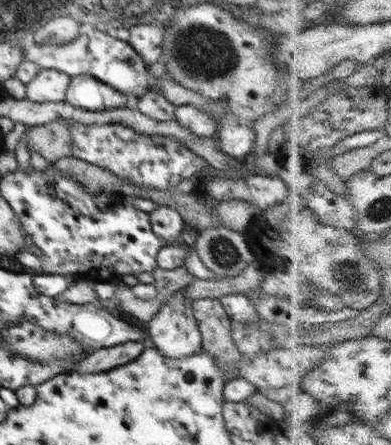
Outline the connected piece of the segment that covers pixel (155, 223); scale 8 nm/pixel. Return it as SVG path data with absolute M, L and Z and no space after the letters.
M158 206L156 210L148 214L153 233L161 239L163 247L169 247L173 241L180 240L180 233L185 225L181 214L177 210Z

